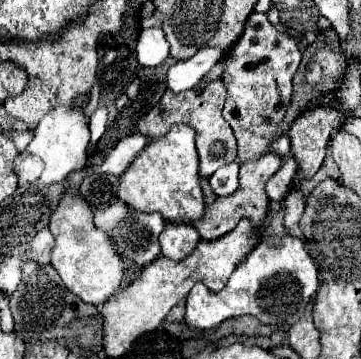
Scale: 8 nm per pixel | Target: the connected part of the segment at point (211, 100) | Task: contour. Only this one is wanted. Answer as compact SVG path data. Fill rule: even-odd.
M223 79L207 83L203 91L183 91L183 93L173 93L165 91L161 101L139 121L139 133L147 137L159 137L169 131L173 123L185 123L195 129L197 133L197 153L199 153L199 175L201 177L211 177L219 167L229 165L235 155L237 155L237 143L231 127L225 123L221 117L223 103L225 103L225 89L227 83Z

